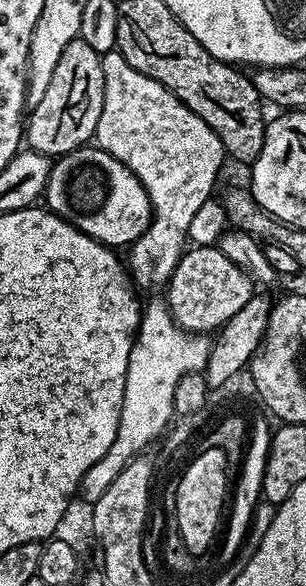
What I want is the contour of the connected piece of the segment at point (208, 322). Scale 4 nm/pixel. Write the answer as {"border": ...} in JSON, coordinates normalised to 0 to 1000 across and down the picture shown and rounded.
{"border":[[[637,418],[601,427],[559,478],[539,486],[542,497],[546,526],[585,558],[641,568],[703,568],[748,549],[761,534],[794,526],[801,514],[820,510],[827,478],[775,452],[761,452],[761,445],[748,445],[712,420]]]}

